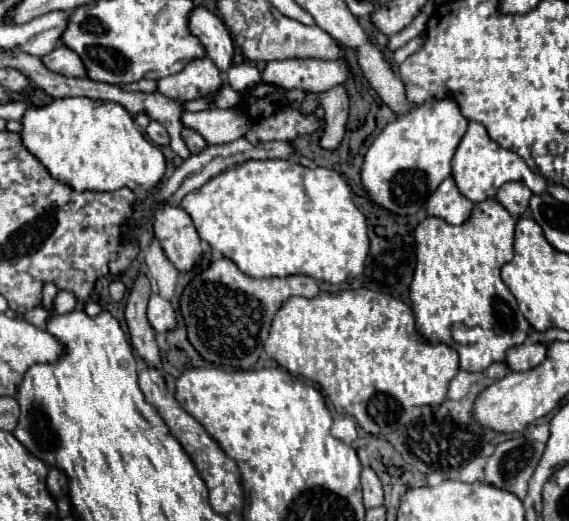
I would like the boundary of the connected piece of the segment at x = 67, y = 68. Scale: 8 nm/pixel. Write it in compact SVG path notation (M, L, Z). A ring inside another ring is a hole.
M59 44L51 54L47 54L47 58L43 58L43 64L49 70L55 70L55 72L59 72L63 76L87 78L87 70L85 70L83 60L63 44ZM73 68L75 68L75 72L73 72Z

